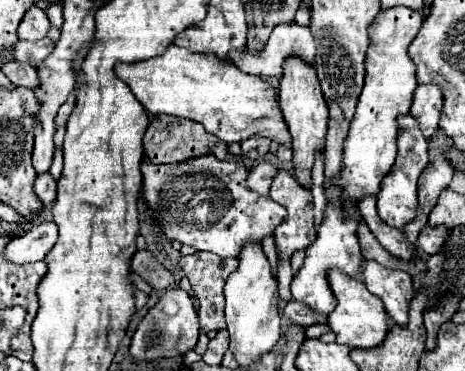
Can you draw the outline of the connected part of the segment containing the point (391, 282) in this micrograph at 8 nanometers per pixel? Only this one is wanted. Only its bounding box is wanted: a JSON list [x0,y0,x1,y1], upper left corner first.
[364,259,414,325]

